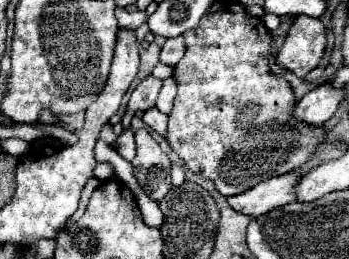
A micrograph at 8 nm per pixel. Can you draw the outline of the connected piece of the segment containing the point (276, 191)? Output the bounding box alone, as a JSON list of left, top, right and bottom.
[227,172,299,216]

